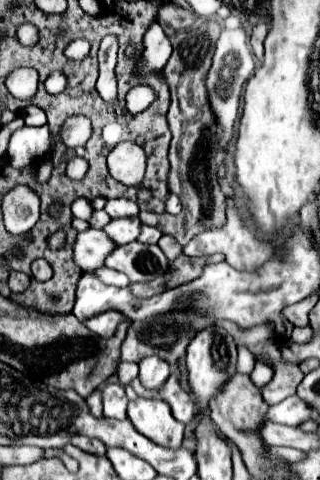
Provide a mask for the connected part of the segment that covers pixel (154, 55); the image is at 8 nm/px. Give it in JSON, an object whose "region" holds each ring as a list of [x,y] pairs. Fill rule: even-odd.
{"region":[[[157,21],[145,33],[143,45],[143,61],[139,61],[139,73],[159,71],[159,67],[163,69],[171,55],[171,41],[167,39]]]}

